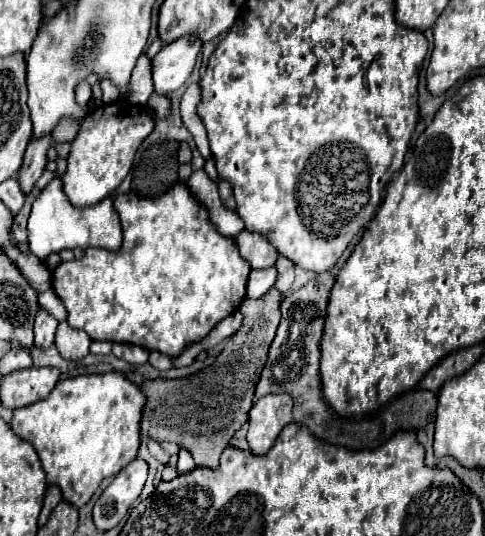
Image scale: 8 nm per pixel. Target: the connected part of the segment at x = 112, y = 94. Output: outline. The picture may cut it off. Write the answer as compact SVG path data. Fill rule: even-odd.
M100 79L100 83L102 83L102 91L104 91L102 101L104 101L104 103L116 101L116 99L118 99L118 89L116 89L108 79Z

